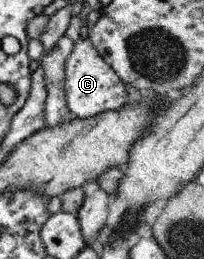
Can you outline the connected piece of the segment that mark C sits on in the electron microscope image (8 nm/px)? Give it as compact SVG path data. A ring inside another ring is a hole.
M80 37L76 43L73 43L72 53L66 59L64 73L64 91L72 116L88 119L106 111L118 111L128 101L125 83L102 59L88 37Z

